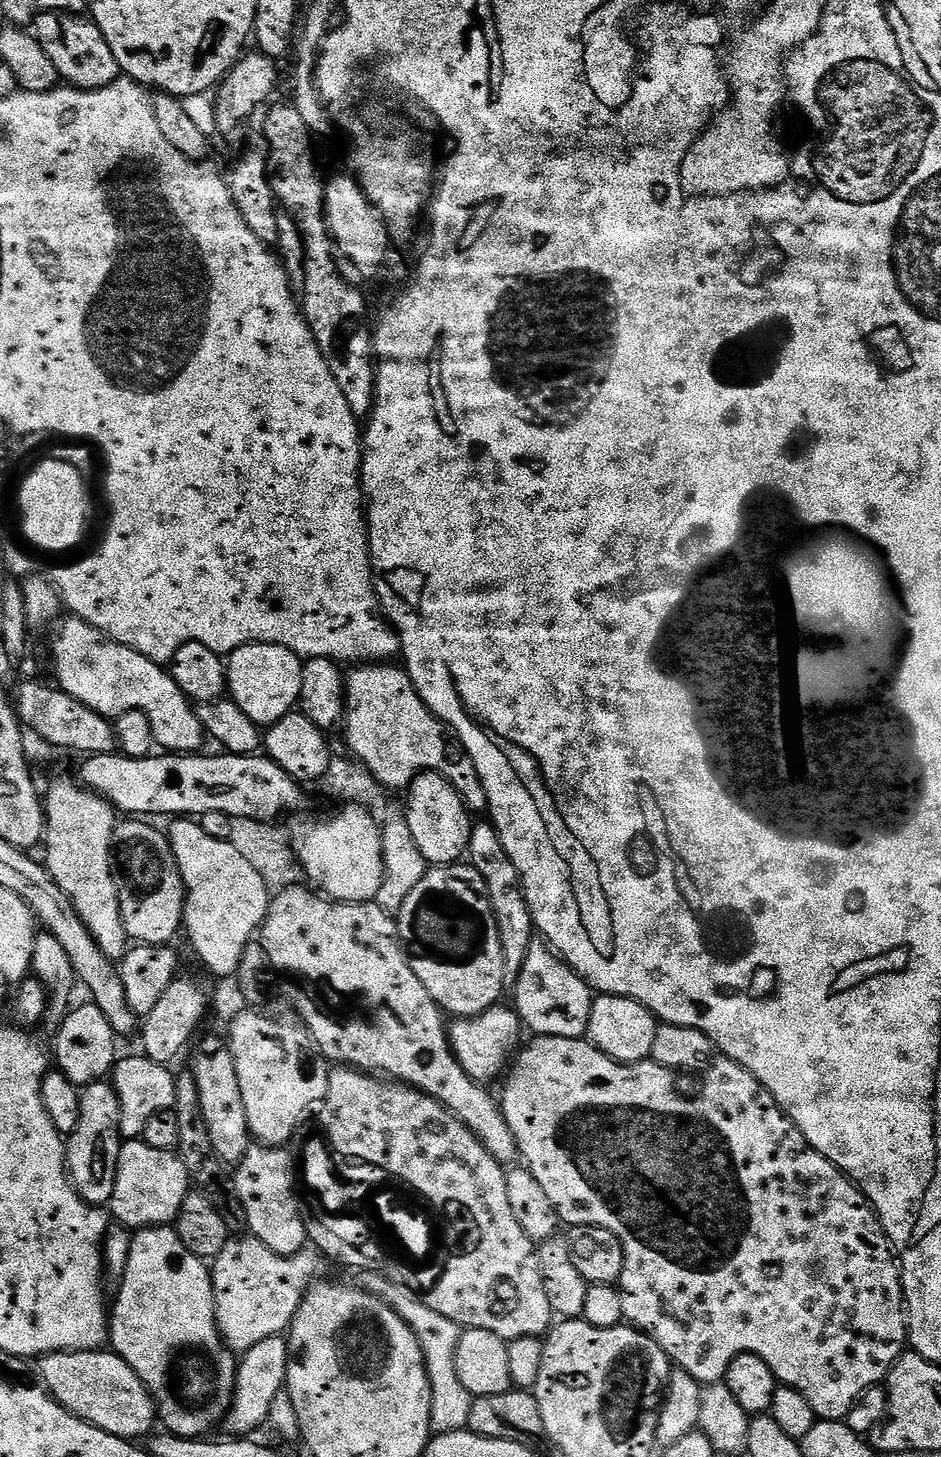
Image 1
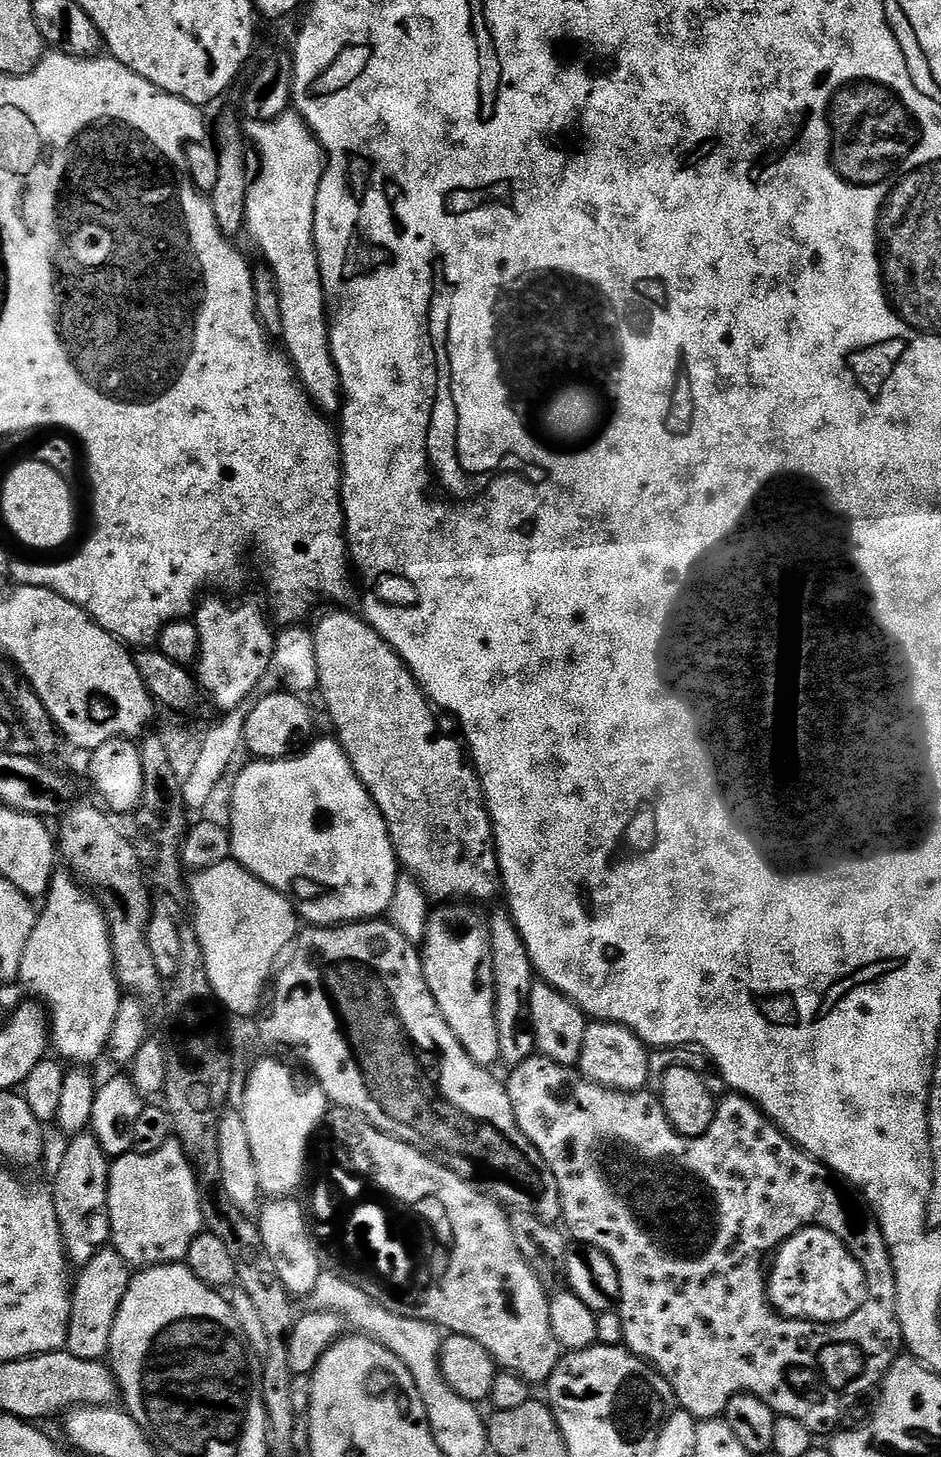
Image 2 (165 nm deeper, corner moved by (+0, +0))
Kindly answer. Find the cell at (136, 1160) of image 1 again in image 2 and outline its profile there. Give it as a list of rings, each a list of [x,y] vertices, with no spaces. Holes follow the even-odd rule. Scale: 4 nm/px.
[[[168,1140],[166,1146],[162,1146],[162,1150],[154,1150],[154,1154],[131,1151],[111,1161],[108,1170],[108,1217],[112,1231],[111,1247],[116,1249],[132,1270],[187,1261],[190,1242],[200,1235],[205,1223],[196,1175],[179,1140]]]

